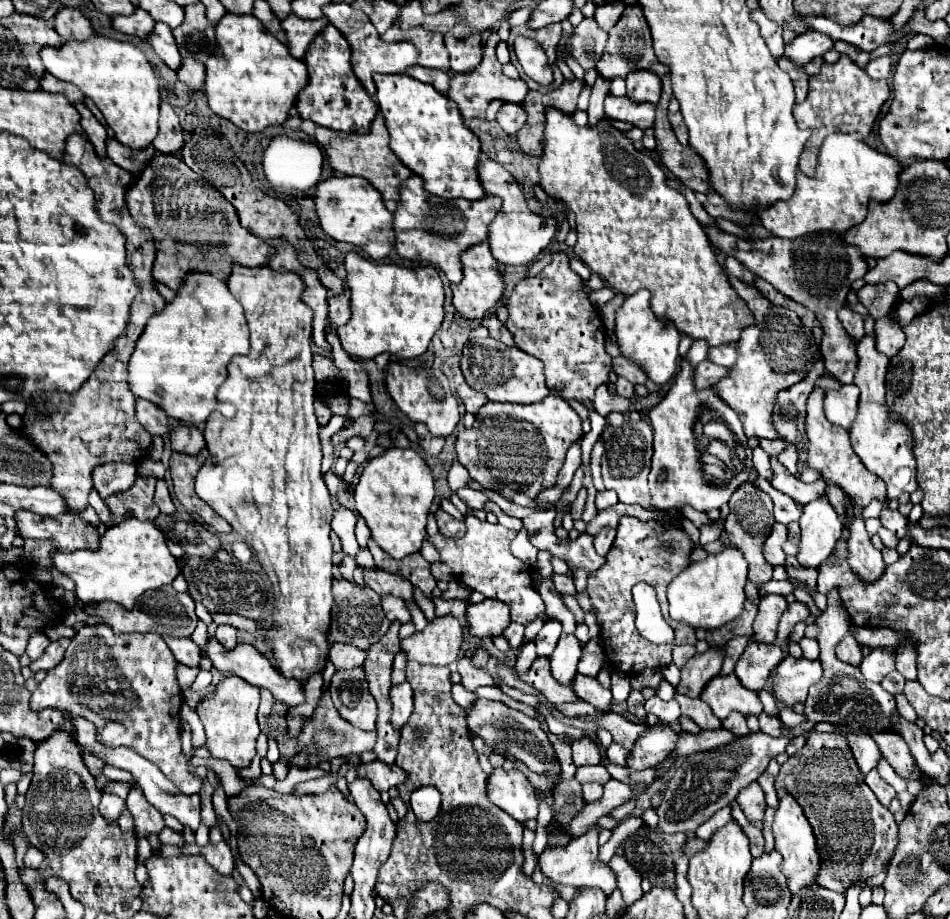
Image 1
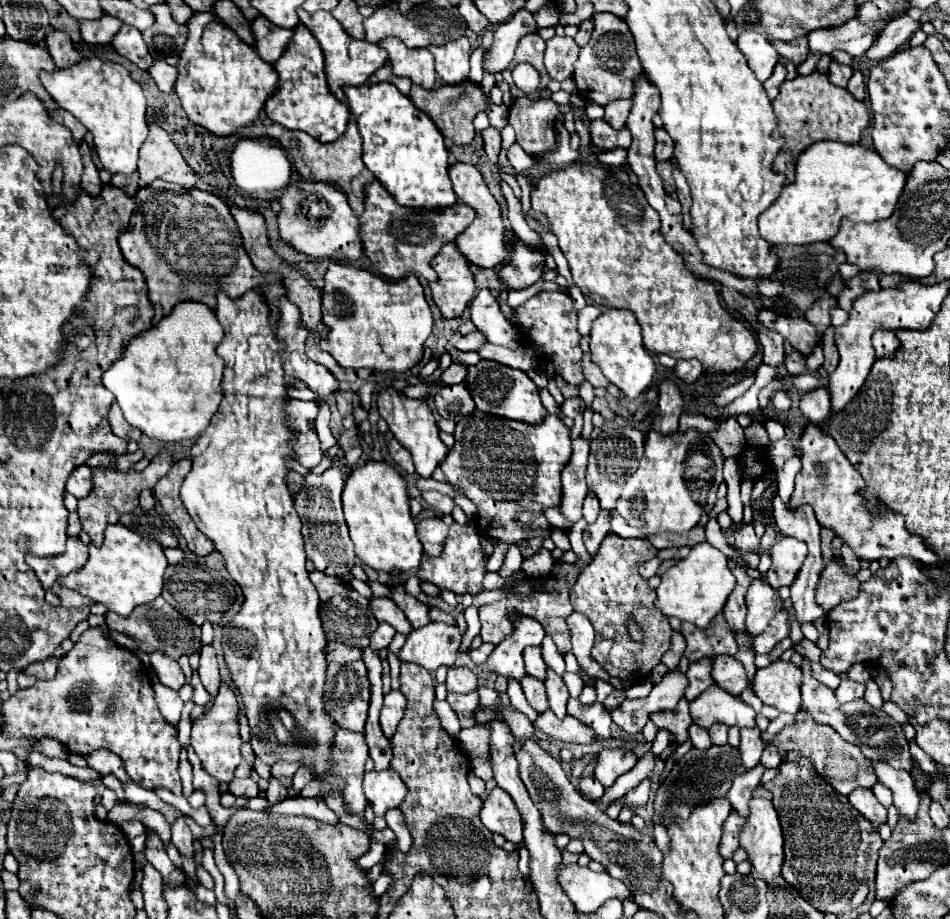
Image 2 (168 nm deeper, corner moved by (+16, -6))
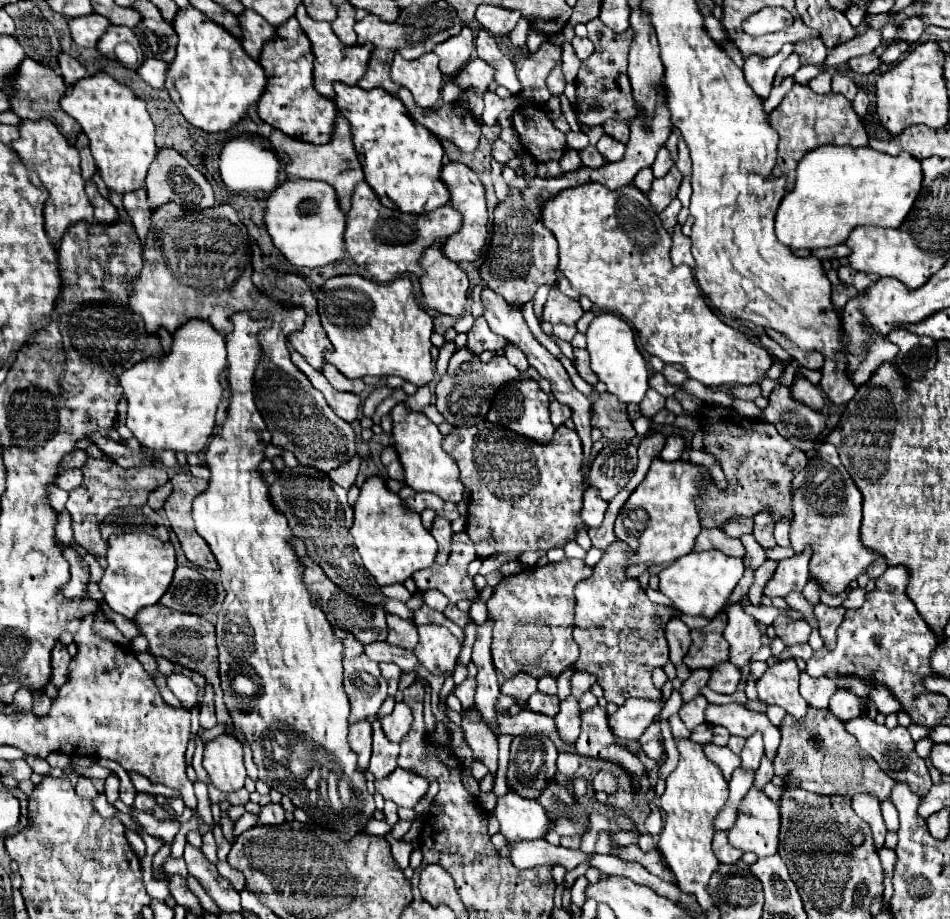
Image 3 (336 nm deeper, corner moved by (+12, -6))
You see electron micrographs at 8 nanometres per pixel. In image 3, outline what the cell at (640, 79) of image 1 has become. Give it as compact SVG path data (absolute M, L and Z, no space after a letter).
M612 118L612 120L606 120L604 122L604 132L626 144L628 142L628 134L630 134L630 128L628 126L630 124L626 120L614 120Z

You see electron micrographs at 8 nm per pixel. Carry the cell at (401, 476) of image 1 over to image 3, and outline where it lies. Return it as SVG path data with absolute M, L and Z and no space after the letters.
M376 474L370 476L360 488L360 496L354 504L354 526L350 532L362 556L364 568L376 578L380 586L396 582L402 584L416 570L428 568L438 552L438 544L422 526L420 514L406 508L404 500Z

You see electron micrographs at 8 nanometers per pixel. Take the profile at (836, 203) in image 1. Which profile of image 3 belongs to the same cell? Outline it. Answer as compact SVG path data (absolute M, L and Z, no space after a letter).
M820 146L808 152L796 168L796 184L782 198L776 212L776 238L788 248L830 248L846 242L848 232L854 226L884 226L898 228L906 214L910 212L922 182L920 162L916 162L908 152L890 156L878 152L870 146L852 148L852 146Z

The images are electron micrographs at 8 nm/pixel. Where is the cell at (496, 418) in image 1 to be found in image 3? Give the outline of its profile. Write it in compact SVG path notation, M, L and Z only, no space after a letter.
M564 424L556 428L552 442L540 444L530 438L510 434L510 430L498 426L468 426L456 428L450 436L444 438L442 448L456 460L460 468L460 482L470 492L468 504L468 524L466 532L476 544L478 558L488 556L514 556L528 550L550 550L554 546L564 546L574 540L576 528L582 524L582 444L574 430Z

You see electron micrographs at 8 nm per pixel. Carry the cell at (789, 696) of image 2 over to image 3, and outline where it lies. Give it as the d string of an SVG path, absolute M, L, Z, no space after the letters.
M792 658L770 666L756 682L756 688L762 702L776 704L796 720L804 720L808 704L798 692L798 666Z

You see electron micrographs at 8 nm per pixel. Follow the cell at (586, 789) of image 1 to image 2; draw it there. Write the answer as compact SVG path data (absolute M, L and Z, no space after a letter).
M586 776L586 778L580 778L580 792L582 792L588 800L596 802L596 800L602 798L604 786L602 786L594 776Z

